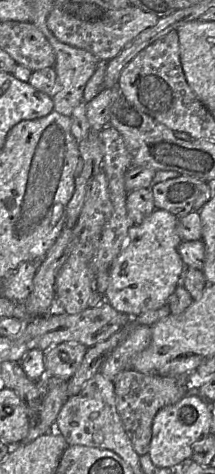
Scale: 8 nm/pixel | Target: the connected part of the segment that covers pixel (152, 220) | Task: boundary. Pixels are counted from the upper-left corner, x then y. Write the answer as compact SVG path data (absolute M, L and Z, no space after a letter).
M155 209L141 224L132 225L119 255L110 267L105 300L118 312L131 317L168 303L169 296L181 283L186 266L178 252L182 242L177 224L179 218L168 211Z

